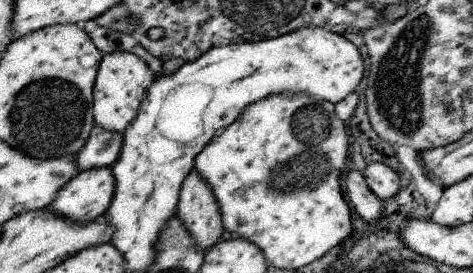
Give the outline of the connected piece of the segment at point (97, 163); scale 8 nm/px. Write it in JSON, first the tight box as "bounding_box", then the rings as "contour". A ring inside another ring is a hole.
{"bounding_box":[77,127,123,171],"contour":[[[93,127],[89,139],[77,153],[79,171],[111,167],[123,143],[123,133],[111,133],[103,127]]]}

